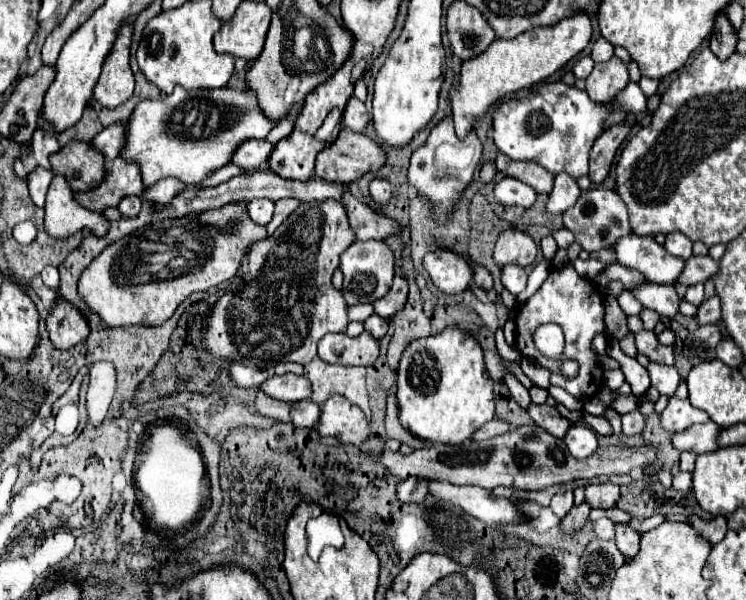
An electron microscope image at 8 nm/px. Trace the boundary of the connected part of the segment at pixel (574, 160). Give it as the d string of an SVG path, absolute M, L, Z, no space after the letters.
M564 82L544 84L536 94L502 100L492 114L492 140L512 160L532 160L552 174L566 172L572 178L588 174L588 154L602 132L606 108L594 104L584 90Z

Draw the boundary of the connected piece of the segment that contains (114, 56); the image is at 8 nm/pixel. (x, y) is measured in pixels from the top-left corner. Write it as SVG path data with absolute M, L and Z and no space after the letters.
M132 22L122 24L112 50L102 64L102 74L94 86L94 98L106 108L116 108L126 102L134 92L134 76L130 70L128 54L132 42Z

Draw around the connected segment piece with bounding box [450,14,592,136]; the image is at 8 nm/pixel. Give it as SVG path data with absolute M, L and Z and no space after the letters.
M574 14L570 18L560 20L554 26L536 26L518 38L504 40L498 38L490 44L486 52L478 58L470 58L462 64L460 84L450 92L450 108L458 136L466 136L474 124L476 116L488 112L488 108L500 100L504 94L528 88L546 76L560 70L570 58L580 54L592 36L592 22L586 14Z

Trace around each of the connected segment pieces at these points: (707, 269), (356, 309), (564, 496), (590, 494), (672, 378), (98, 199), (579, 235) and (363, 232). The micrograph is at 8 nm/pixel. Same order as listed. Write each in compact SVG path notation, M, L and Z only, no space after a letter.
M690 256L686 260L686 268L684 268L682 276L680 276L680 282L686 284L686 286L706 282L716 272L718 272L718 260L714 260L710 256Z
M364 304L364 306L350 306L348 308L348 318L350 320L360 320L364 322L368 316L374 314L374 306L372 304Z
M572 490L554 494L554 498L552 498L552 502L550 502L552 512L554 512L554 514L558 514L560 518L564 518L564 516L566 516L566 512L570 510L570 506L574 506L574 494L572 494Z
M612 482L586 486L586 502L590 502L592 508L614 508L618 500L620 500L620 486Z
M650 362L648 366L648 372L650 372L650 380L652 380L652 386L658 388L660 394L664 396L672 396L680 384L680 374L674 366L666 366L666 364L656 364L656 362Z
M116 156L110 162L106 180L88 192L78 192L78 202L84 202L90 210L104 210L108 206L118 206L124 196L136 194L140 196L146 190L142 184L140 166L136 162L126 162L124 158Z
M592 188L592 190L582 192L578 202L570 210L564 212L564 226L574 234L576 242L588 252L610 248L622 236L630 234L626 204L614 190L608 190L608 188Z
M350 192L342 196L342 204L346 206L350 226L356 232L358 240L386 240L388 236L400 234L400 224L396 220L362 204Z

